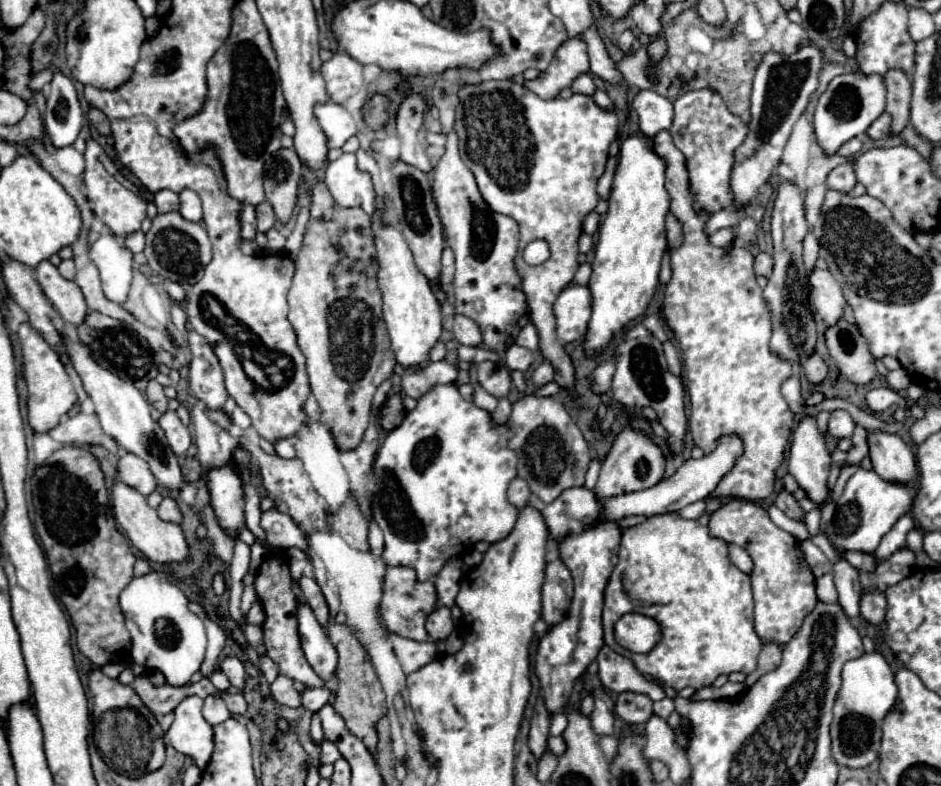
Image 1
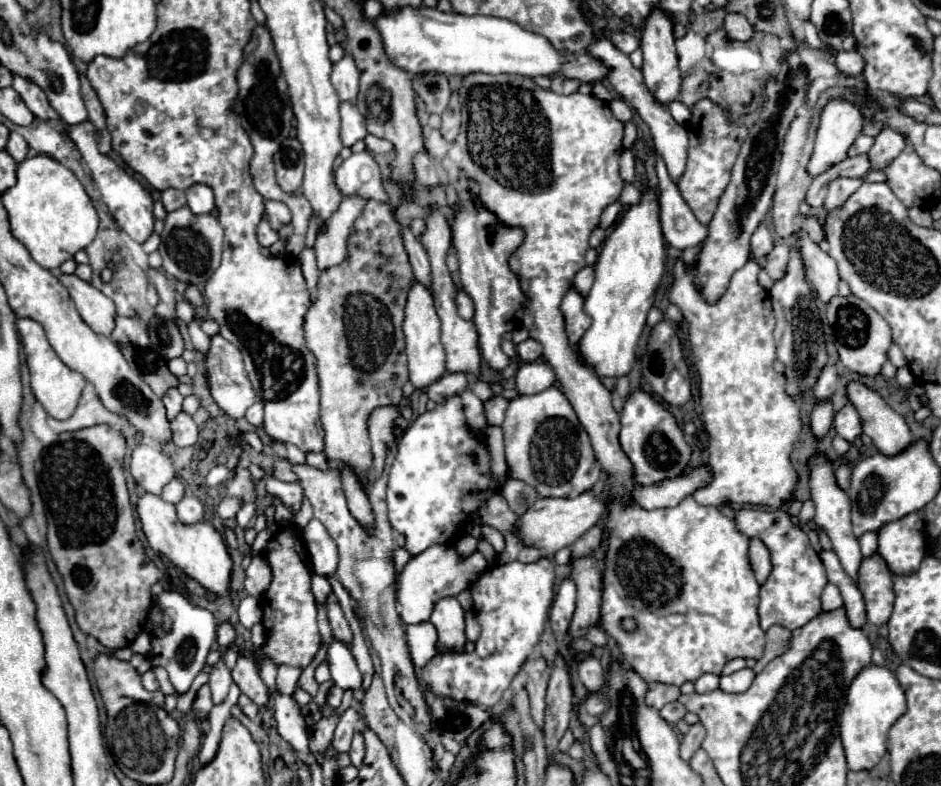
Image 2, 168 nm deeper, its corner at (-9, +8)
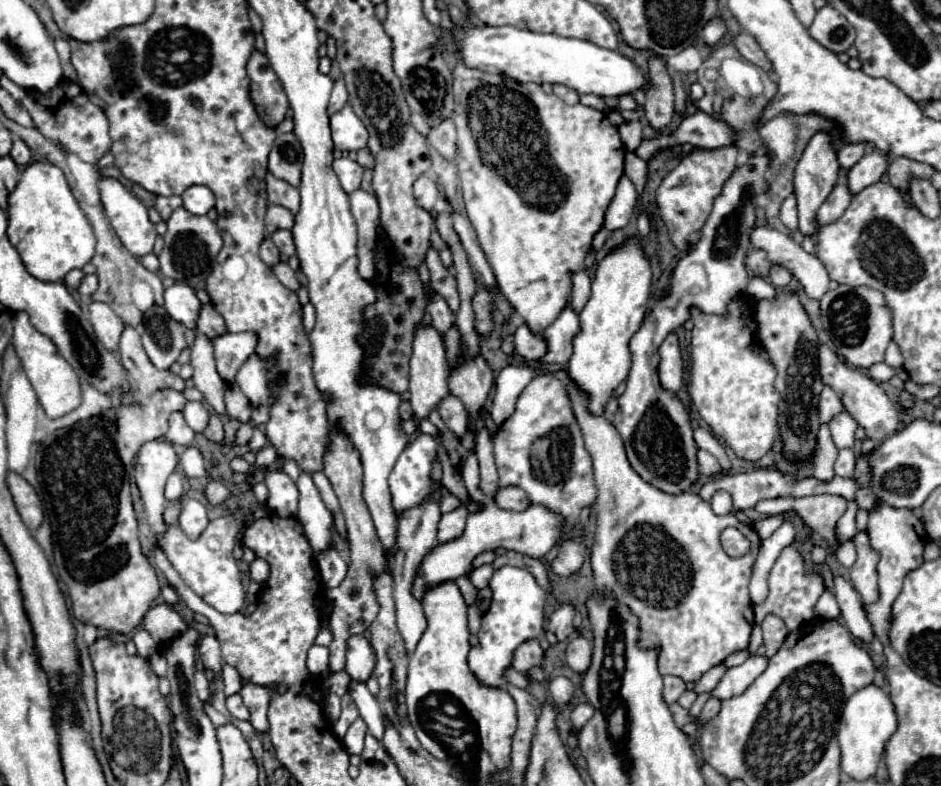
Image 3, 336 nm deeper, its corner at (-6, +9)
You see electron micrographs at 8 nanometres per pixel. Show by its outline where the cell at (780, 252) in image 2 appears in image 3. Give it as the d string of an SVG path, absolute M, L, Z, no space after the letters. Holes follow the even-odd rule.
M773 264L771 266L771 272L769 272L769 280L775 288L785 288L789 282L791 282L793 274L785 268L785 266L779 266L779 264Z

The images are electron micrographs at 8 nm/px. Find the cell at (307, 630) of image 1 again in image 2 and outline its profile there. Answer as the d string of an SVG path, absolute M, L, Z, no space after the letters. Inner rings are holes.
M332 641L326 661L330 665L332 679L334 679L334 683L338 687L352 689L352 691L362 689L362 675L360 675L358 667L356 667L356 661L354 661L350 649L344 643Z

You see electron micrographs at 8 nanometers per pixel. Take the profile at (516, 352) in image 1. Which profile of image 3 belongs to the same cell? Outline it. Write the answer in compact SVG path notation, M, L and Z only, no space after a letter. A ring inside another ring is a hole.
M521 324L517 328L517 332L513 334L513 346L515 346L515 352L519 356L523 356L527 362L539 362L545 354L547 354L547 344L543 338L535 336L525 324Z

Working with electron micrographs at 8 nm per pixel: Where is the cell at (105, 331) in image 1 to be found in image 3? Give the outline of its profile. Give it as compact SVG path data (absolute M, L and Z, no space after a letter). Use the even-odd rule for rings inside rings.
M125 326L117 354L121 358L121 364L127 368L131 382L139 394L151 396L163 388L175 388L175 390L185 388L185 382L177 374L171 374L169 370L159 370L151 364L151 360L143 352L141 336L137 334L135 328Z

